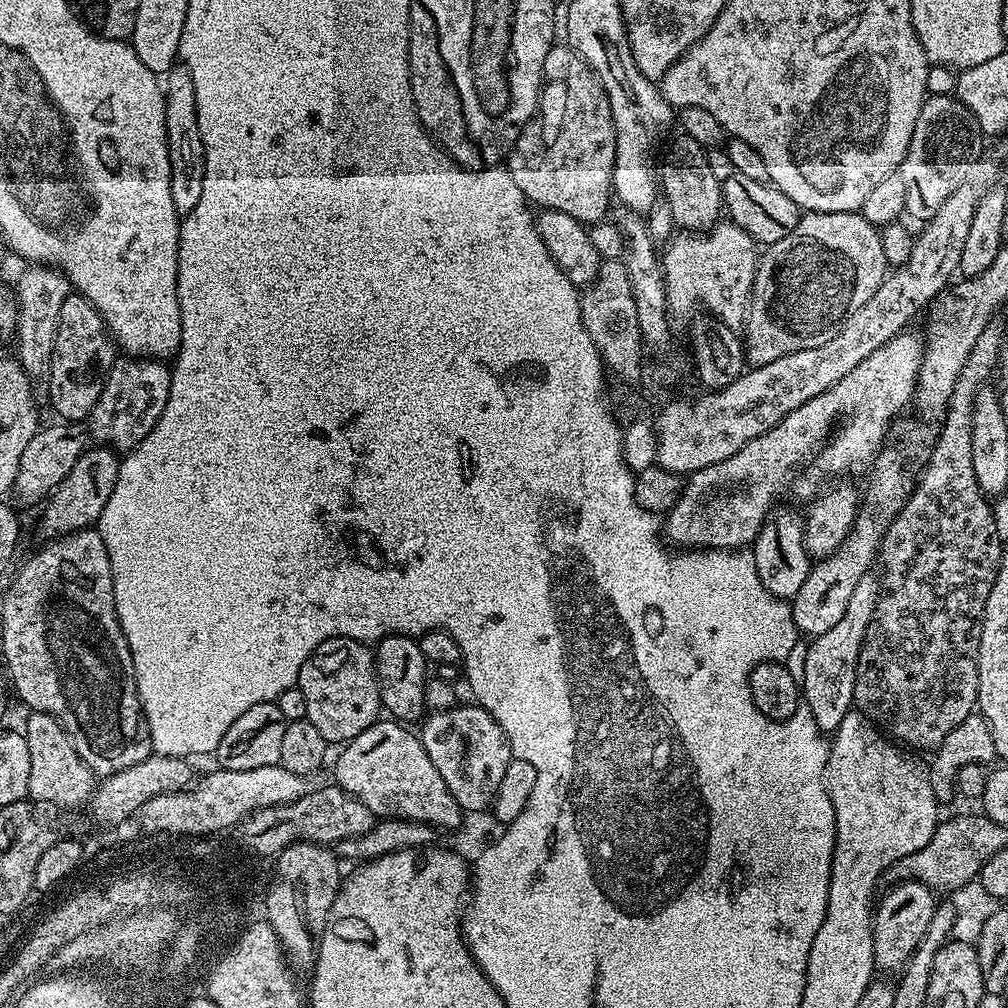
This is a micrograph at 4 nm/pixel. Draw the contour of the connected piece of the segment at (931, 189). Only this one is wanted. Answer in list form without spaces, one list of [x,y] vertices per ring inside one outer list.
[[[929,95],[918,114],[906,158],[898,169],[906,182],[905,213],[919,222],[926,222],[933,216],[938,206],[942,206],[942,202],[946,202],[946,198],[950,198],[950,194],[962,186],[970,166],[985,155],[984,143],[985,137],[976,120],[961,100],[957,100],[955,95]]]

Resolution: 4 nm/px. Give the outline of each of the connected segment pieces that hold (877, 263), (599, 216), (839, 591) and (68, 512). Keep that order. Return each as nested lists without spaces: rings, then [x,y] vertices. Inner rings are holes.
[[[804,212],[798,226],[794,226],[786,238],[767,245],[756,261],[752,299],[742,328],[747,363],[755,366],[774,362],[774,358],[830,342],[846,318],[850,318],[854,310],[862,310],[862,306],[874,298],[874,290],[884,284],[889,272],[881,233],[859,212]]]
[[[560,43],[546,54],[538,111],[525,124],[524,133],[507,157],[506,167],[518,190],[522,190],[533,205],[540,204],[541,209],[562,210],[562,214],[570,214],[570,218],[580,224],[593,226],[609,215],[608,207],[614,204],[612,171],[616,161],[616,127],[608,95],[600,84],[599,76],[576,53],[575,48]]]
[[[916,428],[909,434],[908,449],[891,448],[886,446],[881,449],[879,456],[874,461],[876,477],[868,484],[868,493],[863,493],[862,503],[859,505],[856,521],[850,530],[850,534],[825,560],[817,560],[812,565],[812,573],[802,582],[802,590],[792,597],[792,617],[797,633],[806,634],[805,637],[821,636],[826,630],[831,630],[837,622],[846,614],[846,605],[854,594],[854,586],[863,576],[873,571],[878,560],[880,544],[884,541],[884,535],[892,522],[892,517],[899,512],[905,500],[908,499],[914,484],[908,481],[908,456],[916,460],[925,455],[930,440],[928,432],[924,428]]]
[[[107,446],[85,447],[78,462],[74,462],[74,467],[70,469],[70,474],[62,478],[60,485],[52,491],[43,505],[45,508],[40,516],[40,532],[44,538],[59,538],[70,532],[93,527],[99,521],[102,510],[106,510],[110,494],[114,494],[120,462],[121,457]]]

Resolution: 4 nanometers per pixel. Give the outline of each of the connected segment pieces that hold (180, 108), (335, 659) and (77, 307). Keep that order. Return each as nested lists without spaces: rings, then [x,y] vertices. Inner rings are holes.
[[[183,63],[173,64],[169,72],[163,73],[164,105],[166,106],[166,138],[170,158],[170,194],[174,197],[174,210],[181,218],[190,215],[198,198],[202,198],[202,182],[206,170],[204,143],[198,130],[196,109],[196,87],[190,70]]]
[[[330,638],[306,658],[296,679],[306,698],[307,720],[332,746],[343,746],[382,716],[380,683],[376,680],[374,652],[361,640]]]
[[[70,294],[66,302],[62,302],[62,311],[58,314],[58,334],[54,338],[54,358],[46,393],[46,399],[61,421],[87,421],[117,358],[118,349],[100,312],[85,296]]]

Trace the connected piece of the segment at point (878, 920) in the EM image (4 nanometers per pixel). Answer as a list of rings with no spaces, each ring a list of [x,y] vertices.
[[[911,878],[897,883],[884,897],[879,897],[874,908],[872,933],[874,934],[874,962],[881,973],[899,973],[910,962],[918,942],[922,942],[922,934],[926,934],[926,926],[938,911],[937,897],[933,889]]]

